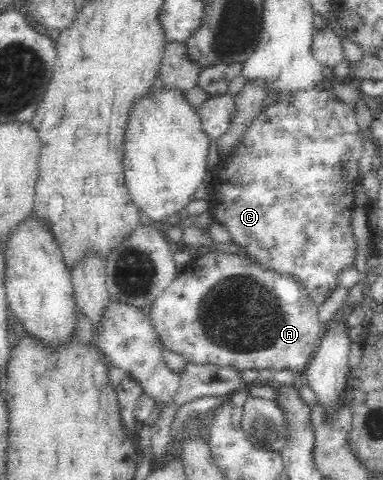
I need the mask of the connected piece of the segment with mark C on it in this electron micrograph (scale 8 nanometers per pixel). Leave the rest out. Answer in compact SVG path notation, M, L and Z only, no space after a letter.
M318 86L282 95L273 105L262 107L227 157L216 164L209 185L212 200L207 201L208 212L255 265L292 276L306 290L310 304L320 307L339 288L338 273L354 267L358 258L352 213L362 153L364 135L358 127L354 102L344 103L332 88Z

